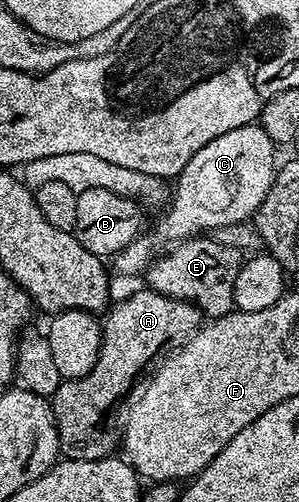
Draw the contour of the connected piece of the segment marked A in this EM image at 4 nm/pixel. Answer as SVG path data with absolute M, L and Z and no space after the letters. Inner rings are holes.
M148 286L142 288L142 292L123 297L104 313L101 350L95 366L83 378L62 380L51 397L57 443L64 459L102 460L114 455L119 448L119 436L116 431L105 429L105 415L124 401L138 383L137 375L149 363L152 365L168 344L180 345L202 327L203 313L196 304L164 296Z

